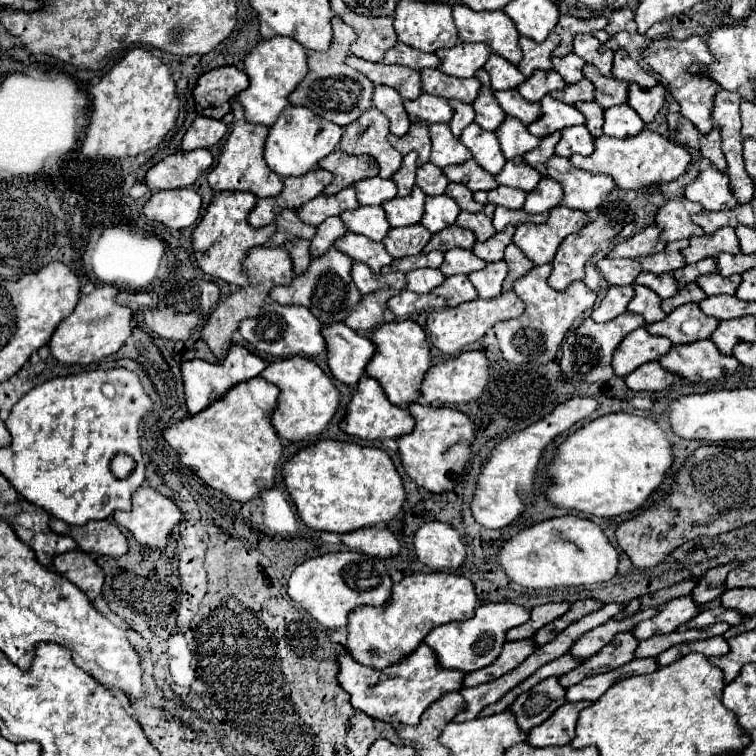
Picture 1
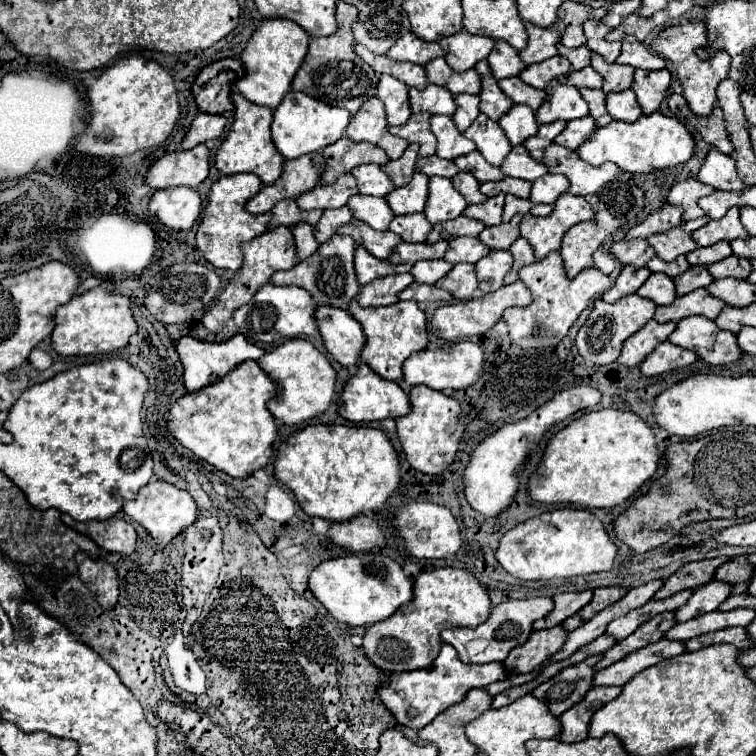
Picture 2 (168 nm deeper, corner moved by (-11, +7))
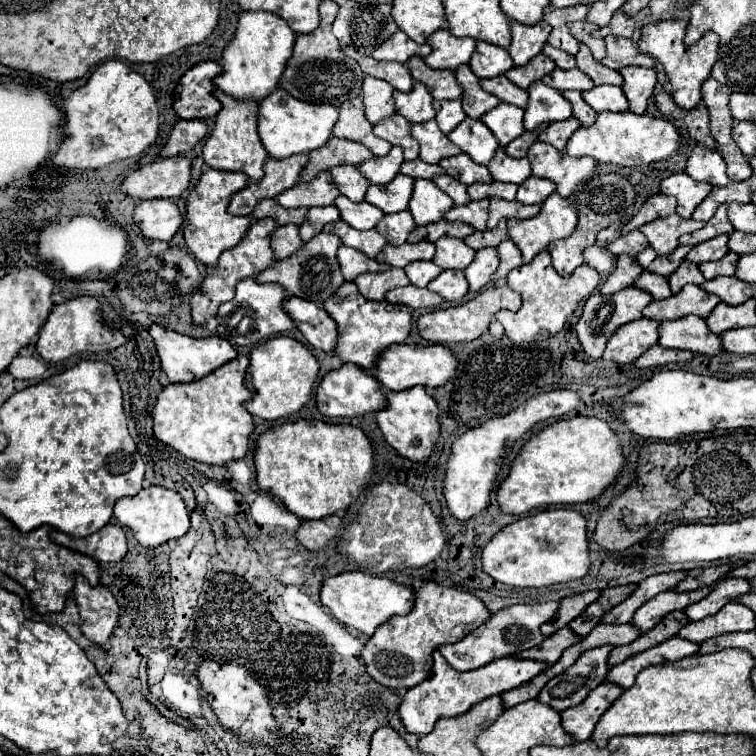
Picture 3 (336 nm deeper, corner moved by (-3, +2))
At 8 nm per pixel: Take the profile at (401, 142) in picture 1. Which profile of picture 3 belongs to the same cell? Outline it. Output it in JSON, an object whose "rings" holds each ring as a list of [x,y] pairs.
{"rings":[[[393,113],[391,117],[379,121],[379,123],[373,127],[373,133],[375,133],[377,137],[389,141],[391,145],[403,147],[405,161],[413,161],[413,159],[417,159],[417,155],[419,155],[419,143],[415,143],[415,139],[411,137],[409,127],[411,127],[411,123],[409,123],[405,117]]]}

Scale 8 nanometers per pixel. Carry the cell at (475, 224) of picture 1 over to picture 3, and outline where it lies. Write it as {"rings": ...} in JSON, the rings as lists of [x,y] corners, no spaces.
{"rings":[[[489,199],[483,201],[469,201],[467,205],[453,205],[451,211],[447,211],[447,215],[443,215],[443,219],[447,221],[463,221],[469,223],[471,227],[475,227],[477,231],[487,229],[487,209],[489,209]]]}

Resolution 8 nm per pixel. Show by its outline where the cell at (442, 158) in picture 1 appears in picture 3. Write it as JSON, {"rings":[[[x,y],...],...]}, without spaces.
{"rings":[[[425,121],[425,123],[417,123],[411,125],[411,135],[415,137],[415,141],[419,143],[419,159],[427,161],[427,163],[439,163],[445,157],[453,157],[459,155],[461,149],[451,143],[437,127],[435,121]]]}

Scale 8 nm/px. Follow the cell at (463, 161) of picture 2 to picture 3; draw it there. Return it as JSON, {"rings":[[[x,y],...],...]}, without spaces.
{"rings":[[[465,153],[441,159],[439,165],[445,169],[447,175],[451,175],[453,179],[457,179],[457,181],[461,181],[465,185],[471,185],[471,183],[491,183],[493,181],[489,169],[485,165],[473,163],[471,157],[465,155]]]}

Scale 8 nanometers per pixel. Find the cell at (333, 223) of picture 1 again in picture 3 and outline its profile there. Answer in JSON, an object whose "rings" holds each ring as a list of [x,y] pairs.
{"rings":[[[335,205],[331,207],[315,207],[309,209],[305,215],[305,221],[299,227],[299,235],[303,239],[303,243],[307,243],[313,235],[321,233],[325,223],[335,223],[339,219],[339,209]]]}

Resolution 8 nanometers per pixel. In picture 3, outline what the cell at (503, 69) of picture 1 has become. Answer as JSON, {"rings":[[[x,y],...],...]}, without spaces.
{"rings":[[[479,41],[469,61],[469,67],[479,79],[489,79],[509,71],[513,67],[513,59],[503,47]]]}

